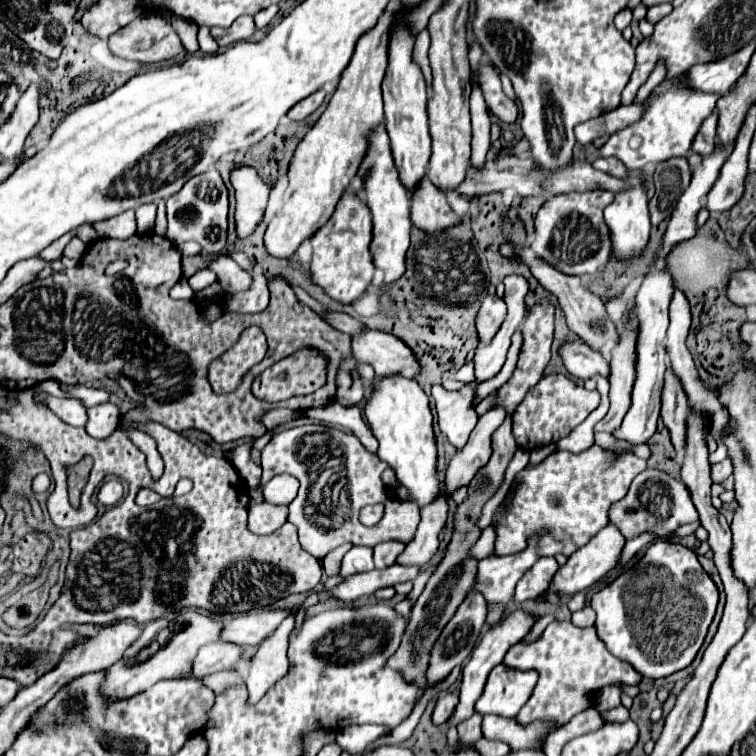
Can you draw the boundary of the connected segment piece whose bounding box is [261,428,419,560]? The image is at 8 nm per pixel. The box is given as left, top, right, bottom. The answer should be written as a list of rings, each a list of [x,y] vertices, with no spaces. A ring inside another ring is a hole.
[[[299,428],[295,430],[283,430],[275,434],[269,444],[261,450],[261,468],[263,476],[261,482],[269,482],[273,474],[287,474],[287,468],[293,468],[291,474],[295,474],[301,482],[299,494],[289,504],[289,516],[287,520],[297,526],[299,530],[299,542],[301,546],[313,554],[315,558],[323,560],[331,550],[343,546],[343,544],[363,544],[363,546],[377,546],[379,542],[411,542],[415,536],[417,524],[419,524],[419,508],[411,502],[391,500],[387,498],[385,486],[381,482],[381,472],[387,468],[383,460],[379,460],[377,454],[369,452],[353,434],[345,434],[341,430],[323,430],[323,438],[327,440],[327,454],[325,450],[319,450],[319,458],[297,454],[299,444],[303,444],[303,438],[295,442],[295,434],[299,434]],[[367,504],[385,504],[385,514],[379,524],[375,526],[363,526],[359,522],[359,512]]]

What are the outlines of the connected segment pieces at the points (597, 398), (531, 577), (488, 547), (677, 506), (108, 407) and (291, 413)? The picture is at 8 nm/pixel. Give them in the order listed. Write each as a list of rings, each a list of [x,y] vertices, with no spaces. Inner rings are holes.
[[[563,374],[543,376],[523,398],[523,402],[515,408],[513,420],[513,436],[519,448],[535,450],[539,444],[557,444],[565,438],[575,426],[579,426],[591,410],[601,404],[601,394],[597,390],[587,390]]]
[[[551,556],[541,558],[517,584],[515,588],[515,602],[525,602],[535,598],[535,594],[539,594],[539,590],[543,590],[543,586],[547,586],[547,582],[551,582],[555,570],[559,568],[557,560]]]
[[[489,525],[482,531],[480,538],[471,549],[471,556],[473,556],[473,558],[477,558],[477,560],[480,561],[492,553],[496,539],[494,529],[494,526]]]
[[[647,468],[641,474],[637,474],[631,482],[627,496],[609,508],[609,522],[619,528],[625,540],[633,540],[643,532],[663,538],[675,532],[679,526],[695,522],[697,518],[699,518],[699,512],[691,500],[689,488],[681,480],[669,476],[659,468]]]
[[[111,402],[93,406],[93,408],[89,408],[89,420],[87,420],[85,428],[93,438],[107,438],[117,428],[119,416],[121,416],[119,408]]]
[[[273,408],[263,416],[263,424],[267,426],[267,430],[279,428],[291,420],[295,420],[299,414],[295,410],[287,410],[287,408]]]

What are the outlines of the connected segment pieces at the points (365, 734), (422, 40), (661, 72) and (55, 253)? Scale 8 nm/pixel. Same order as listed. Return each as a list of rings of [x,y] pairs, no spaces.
[[[347,726],[343,730],[337,732],[337,744],[347,750],[349,754],[361,754],[369,744],[373,744],[383,732],[387,730],[387,726]]]
[[[421,30],[419,36],[417,36],[417,44],[415,44],[415,58],[417,58],[417,64],[421,66],[423,74],[425,74],[425,80],[427,80],[427,86],[431,84],[429,76],[429,64],[427,64],[427,50],[429,50],[429,32],[427,30]]]
[[[657,64],[657,68],[653,70],[653,74],[651,74],[651,76],[649,76],[649,80],[645,82],[645,86],[643,86],[643,88],[639,88],[639,94],[637,94],[635,102],[645,100],[645,96],[647,96],[655,86],[659,86],[663,80],[665,80],[665,66],[663,66],[663,64]]]
[[[68,232],[61,236],[59,240],[55,240],[55,242],[51,242],[39,256],[41,258],[45,258],[45,260],[59,260],[61,258],[61,252],[63,252],[63,248],[67,246],[70,240],[75,236],[74,232]]]

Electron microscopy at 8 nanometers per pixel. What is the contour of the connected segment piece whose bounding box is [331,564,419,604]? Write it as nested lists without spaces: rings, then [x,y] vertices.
[[[399,564],[389,566],[387,570],[371,570],[371,572],[355,574],[355,576],[343,578],[343,582],[331,590],[331,596],[349,604],[363,596],[371,596],[379,588],[415,580],[417,574],[419,574],[419,566],[399,566]]]

